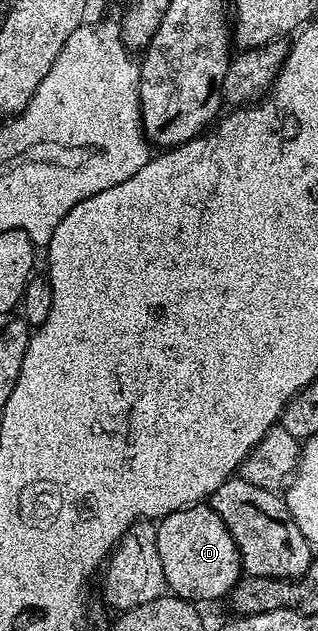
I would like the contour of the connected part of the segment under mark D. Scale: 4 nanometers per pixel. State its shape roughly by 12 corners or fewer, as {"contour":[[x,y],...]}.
{"contour":[[208,504],[157,522],[165,585],[202,604],[233,590],[241,557]]}

